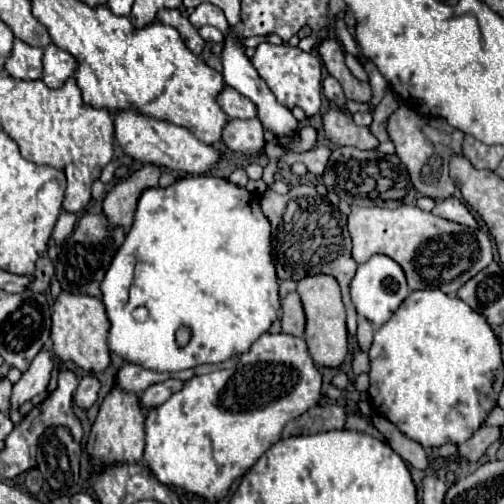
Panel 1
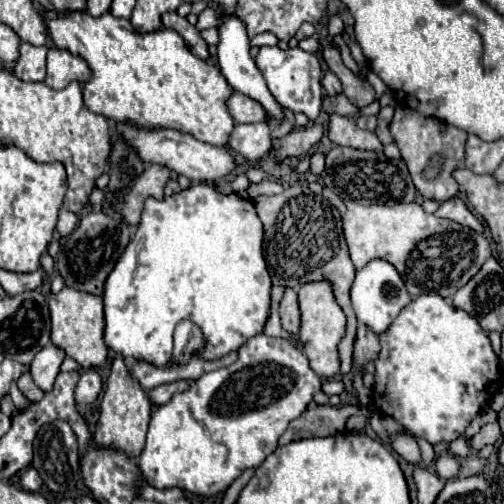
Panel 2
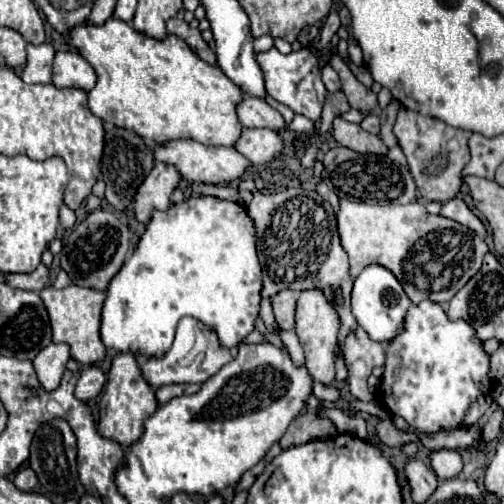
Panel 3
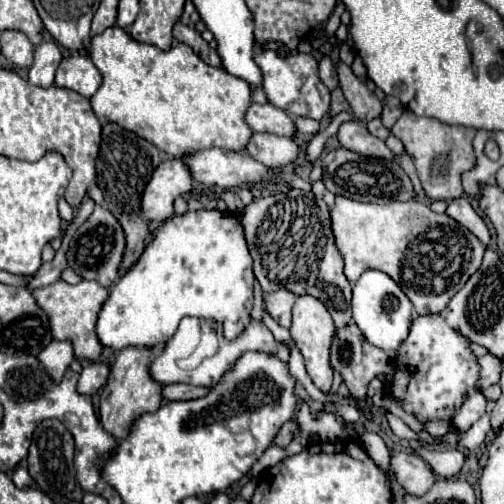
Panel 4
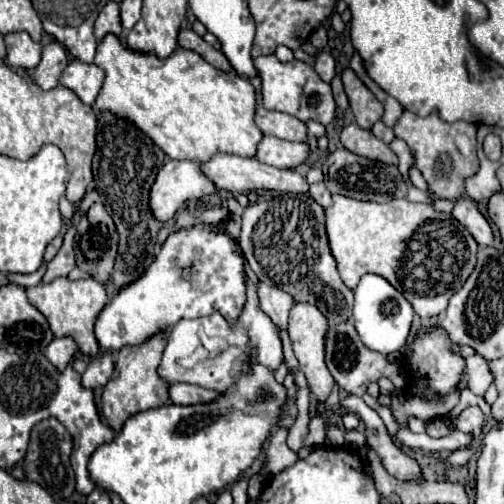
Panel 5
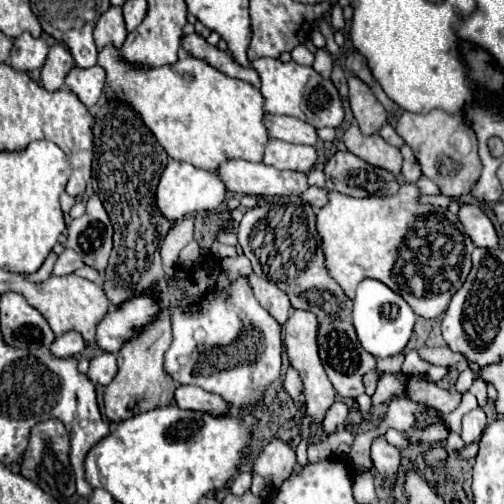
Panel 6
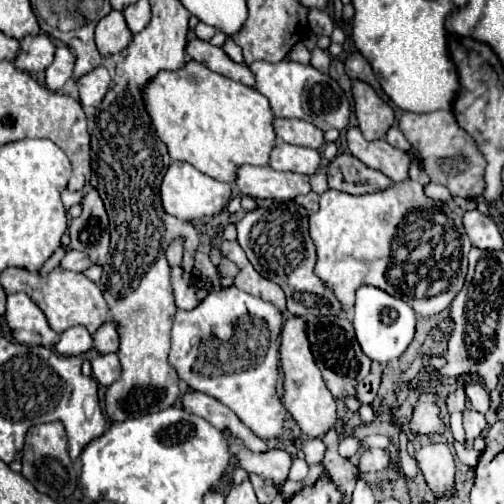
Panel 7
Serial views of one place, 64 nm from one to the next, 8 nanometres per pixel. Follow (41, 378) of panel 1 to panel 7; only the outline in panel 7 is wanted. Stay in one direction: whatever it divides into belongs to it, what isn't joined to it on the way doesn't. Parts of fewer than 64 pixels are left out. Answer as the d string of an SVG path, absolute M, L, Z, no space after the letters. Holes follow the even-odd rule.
M72 326L60 336L60 342L54 348L62 356L80 356L92 348L92 336L84 326Z

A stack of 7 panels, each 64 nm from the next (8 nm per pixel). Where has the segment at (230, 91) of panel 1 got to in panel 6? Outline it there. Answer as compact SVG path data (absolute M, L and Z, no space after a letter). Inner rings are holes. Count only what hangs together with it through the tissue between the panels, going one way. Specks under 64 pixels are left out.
M264 114L264 126L270 138L278 138L284 142L294 144L314 144L318 140L316 128L308 122L302 122L292 116L278 116L278 114Z

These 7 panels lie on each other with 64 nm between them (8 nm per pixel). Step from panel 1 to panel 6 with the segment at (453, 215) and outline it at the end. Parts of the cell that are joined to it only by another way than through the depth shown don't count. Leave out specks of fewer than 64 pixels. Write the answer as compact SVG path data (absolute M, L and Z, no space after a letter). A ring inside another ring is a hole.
M462 204L458 210L458 220L462 222L466 234L472 238L476 246L482 246L482 248L498 246L498 234L492 222L476 204Z

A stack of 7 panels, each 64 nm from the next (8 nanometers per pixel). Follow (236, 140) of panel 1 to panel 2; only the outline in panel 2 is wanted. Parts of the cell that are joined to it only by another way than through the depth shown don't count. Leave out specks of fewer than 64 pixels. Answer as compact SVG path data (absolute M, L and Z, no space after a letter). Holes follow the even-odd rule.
M234 124L228 140L230 148L248 160L260 160L270 152L270 126L268 124Z

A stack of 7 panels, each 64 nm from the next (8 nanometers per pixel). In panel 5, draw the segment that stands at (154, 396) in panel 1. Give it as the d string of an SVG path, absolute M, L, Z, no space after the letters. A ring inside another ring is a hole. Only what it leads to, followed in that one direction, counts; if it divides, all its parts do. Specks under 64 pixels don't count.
M170 384L170 400L174 404L200 404L200 402L210 402L214 400L218 394L200 386L192 386L192 384Z

